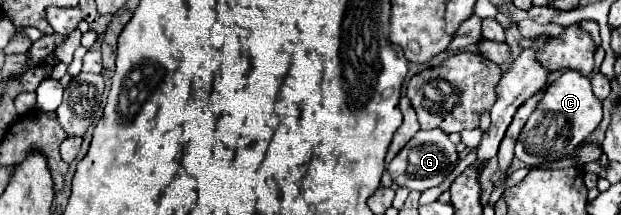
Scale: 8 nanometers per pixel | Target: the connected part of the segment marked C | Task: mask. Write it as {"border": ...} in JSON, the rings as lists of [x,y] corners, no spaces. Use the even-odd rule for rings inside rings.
{"border":[[[564,72],[560,78],[556,78],[548,88],[546,88],[546,94],[544,98],[538,102],[536,110],[532,112],[532,116],[528,118],[526,126],[522,128],[520,132],[520,138],[516,142],[516,158],[522,160],[524,164],[528,166],[542,166],[542,164],[548,164],[548,162],[554,162],[554,160],[564,160],[568,158],[574,148],[586,140],[594,130],[596,126],[602,122],[602,100],[594,96],[592,92],[592,84],[590,84],[590,78],[588,76],[580,76],[580,72]]]}

